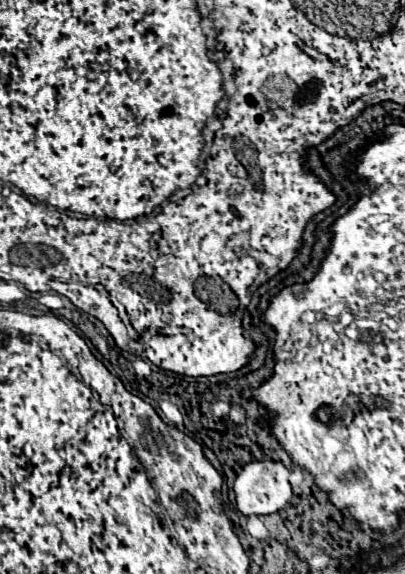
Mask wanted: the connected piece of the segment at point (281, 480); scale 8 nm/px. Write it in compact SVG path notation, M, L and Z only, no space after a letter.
M253 461L243 467L243 471L235 479L235 499L237 499L237 509L249 517L249 515L271 515L277 513L287 505L291 499L291 485L287 481L289 471L281 461Z

